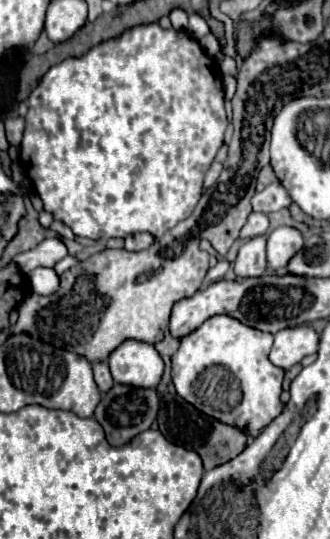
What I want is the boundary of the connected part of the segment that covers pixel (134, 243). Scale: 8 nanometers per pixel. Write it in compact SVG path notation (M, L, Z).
M142 232L142 234L130 234L130 236L124 238L124 248L126 250L144 250L152 242L154 242L154 238L150 234L146 234L146 232Z

